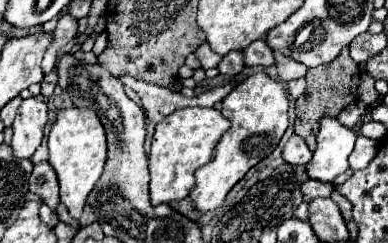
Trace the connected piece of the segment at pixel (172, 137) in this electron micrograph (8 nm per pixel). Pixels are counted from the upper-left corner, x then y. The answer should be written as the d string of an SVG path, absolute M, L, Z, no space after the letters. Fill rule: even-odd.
M181 108L161 120L153 134L149 172L151 172L151 204L179 202L195 188L195 170L213 158L213 148L227 132L229 120L215 108Z

